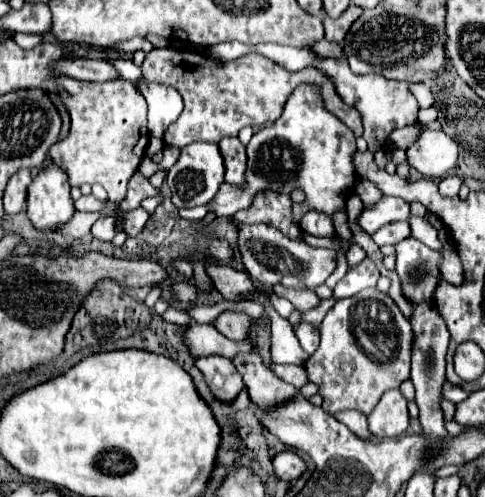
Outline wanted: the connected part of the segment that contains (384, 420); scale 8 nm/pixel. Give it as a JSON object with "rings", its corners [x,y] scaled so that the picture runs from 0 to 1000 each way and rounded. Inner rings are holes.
{"rings":[[[800,785],[784,801],[779,817],[759,837],[763,869],[771,881],[825,881],[841,861],[841,821],[837,801],[825,785]]]}

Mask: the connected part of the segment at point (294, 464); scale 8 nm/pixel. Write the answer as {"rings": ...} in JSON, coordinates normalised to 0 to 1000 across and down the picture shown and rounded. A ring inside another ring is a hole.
{"rings":[[[598,905],[569,913],[561,934],[565,934],[565,954],[577,966],[610,966],[631,946],[631,930],[610,909]]]}

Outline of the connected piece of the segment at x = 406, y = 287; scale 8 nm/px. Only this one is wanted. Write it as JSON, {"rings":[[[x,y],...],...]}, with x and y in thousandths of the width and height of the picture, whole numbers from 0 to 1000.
{"rings":[[[837,479],[816,491],[816,547],[825,555],[829,592],[854,616],[866,608],[891,608],[907,555],[907,531],[915,511],[891,503],[858,479]]]}

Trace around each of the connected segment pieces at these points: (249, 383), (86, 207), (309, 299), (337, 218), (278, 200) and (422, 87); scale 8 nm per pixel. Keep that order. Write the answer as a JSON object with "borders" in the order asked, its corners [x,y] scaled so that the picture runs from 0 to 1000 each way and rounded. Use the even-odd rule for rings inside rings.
{"borders":[[[[528,700],[515,712],[491,712],[478,728],[503,761],[515,805],[536,825],[561,825],[561,817],[594,809],[594,801],[606,801],[614,789],[602,773],[569,761],[561,744],[544,736],[540,716],[532,712]]],[[[190,390],[186,394],[169,394],[165,402],[153,406],[153,414],[169,427],[202,427],[202,423],[214,423],[214,414],[223,410],[223,402],[198,402]]],[[[569,571],[565,592],[598,604],[614,628],[635,628],[635,624],[660,616],[660,600],[652,596],[647,584],[606,584],[606,579],[586,579],[586,575]]],[[[693,427],[689,435],[685,435],[685,443],[689,443],[689,463],[693,463],[693,471],[705,479],[705,483],[726,483],[726,467],[722,467],[722,459],[718,459],[718,439],[713,439],[713,431],[705,427]]],[[[540,386],[524,398],[515,419],[487,427],[478,443],[487,455],[495,455],[495,447],[544,447],[553,455],[569,455],[586,475],[598,475],[602,483],[627,483],[627,463],[619,463],[619,455],[602,443],[602,402],[590,390]]],[[[849,169],[845,177],[849,177],[849,189],[862,197],[870,217],[887,217],[895,211],[897,197],[882,169]]]]}

